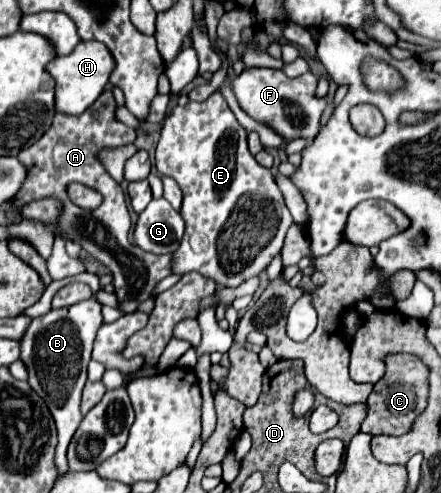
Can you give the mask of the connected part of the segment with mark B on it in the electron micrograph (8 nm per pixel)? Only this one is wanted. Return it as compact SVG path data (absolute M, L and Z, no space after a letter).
M87 298L73 306L51 310L41 318L33 318L29 330L21 338L21 360L29 368L29 384L45 400L57 422L59 444L55 450L55 466L59 476L69 472L65 452L77 426L81 424L81 390L87 380L87 364L91 360L93 340L101 324L101 304L95 298Z

